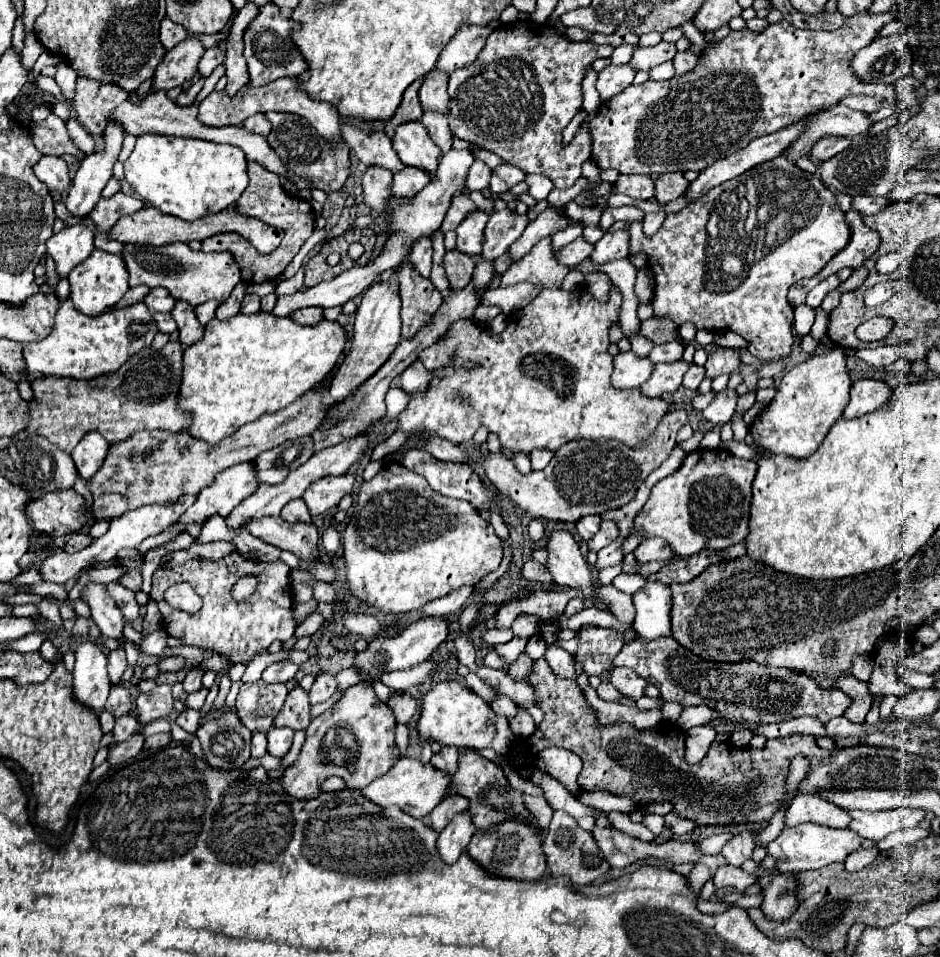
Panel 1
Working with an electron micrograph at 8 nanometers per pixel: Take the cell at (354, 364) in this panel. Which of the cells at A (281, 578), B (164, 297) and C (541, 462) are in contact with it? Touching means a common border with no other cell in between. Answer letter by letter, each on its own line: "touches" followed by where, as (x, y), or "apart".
A: apart
B: apart
C: apart

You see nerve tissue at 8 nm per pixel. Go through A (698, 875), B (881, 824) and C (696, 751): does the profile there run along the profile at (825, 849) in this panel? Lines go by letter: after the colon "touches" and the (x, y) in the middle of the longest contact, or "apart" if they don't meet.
A: apart
B: touches (856, 833)
C: apart

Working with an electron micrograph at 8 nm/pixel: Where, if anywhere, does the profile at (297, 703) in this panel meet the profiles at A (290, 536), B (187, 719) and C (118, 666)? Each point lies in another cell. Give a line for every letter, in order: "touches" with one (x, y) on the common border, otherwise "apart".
A: apart
B: apart
C: apart

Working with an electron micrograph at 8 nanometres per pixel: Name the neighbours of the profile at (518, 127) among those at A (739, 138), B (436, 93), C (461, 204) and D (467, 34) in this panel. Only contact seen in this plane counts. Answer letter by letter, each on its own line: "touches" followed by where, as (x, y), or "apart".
A: touches (590, 139)
B: touches (448, 95)
C: apart
D: touches (475, 58)

